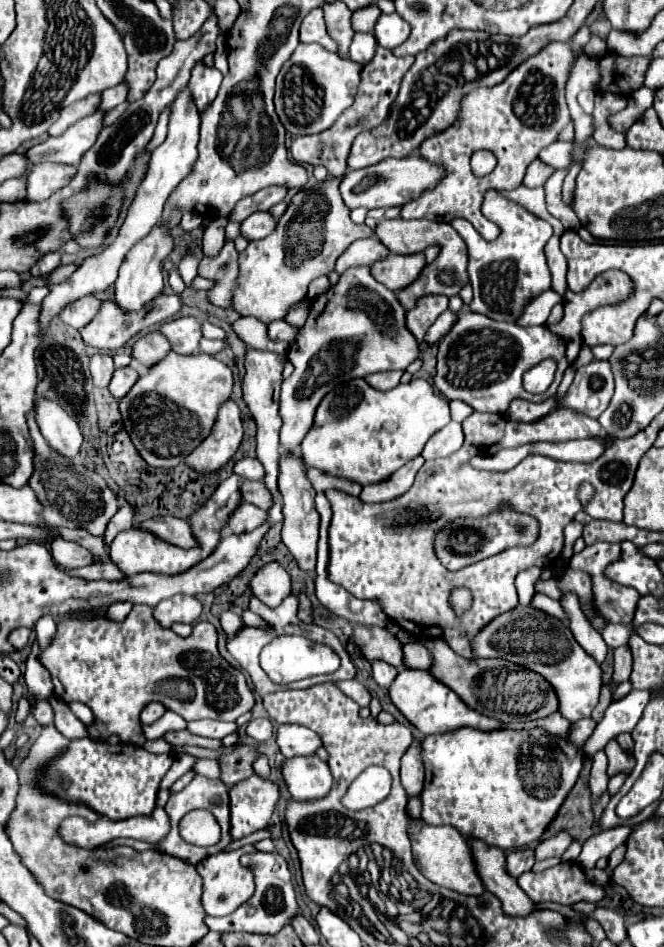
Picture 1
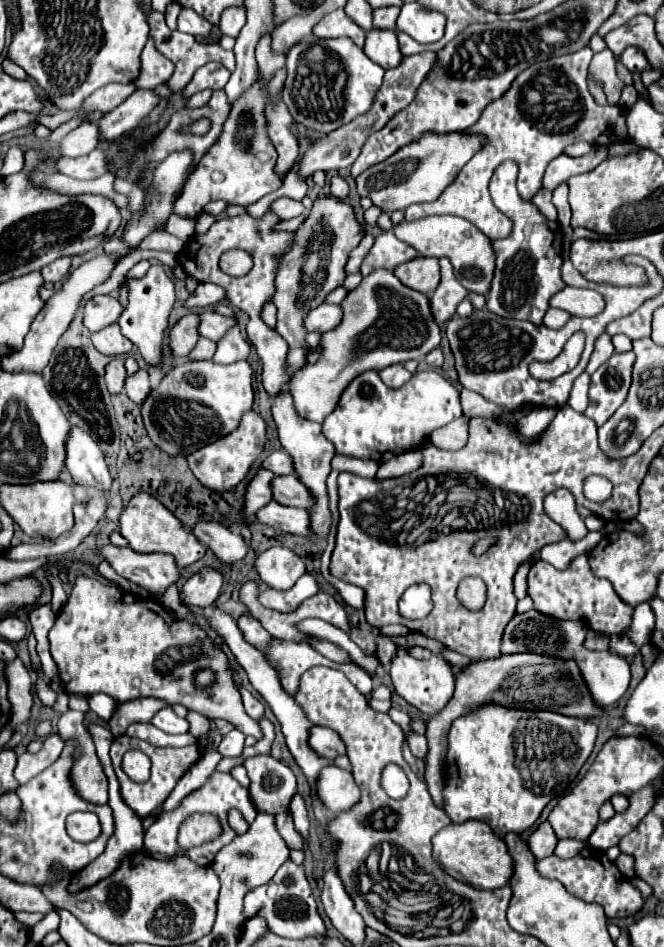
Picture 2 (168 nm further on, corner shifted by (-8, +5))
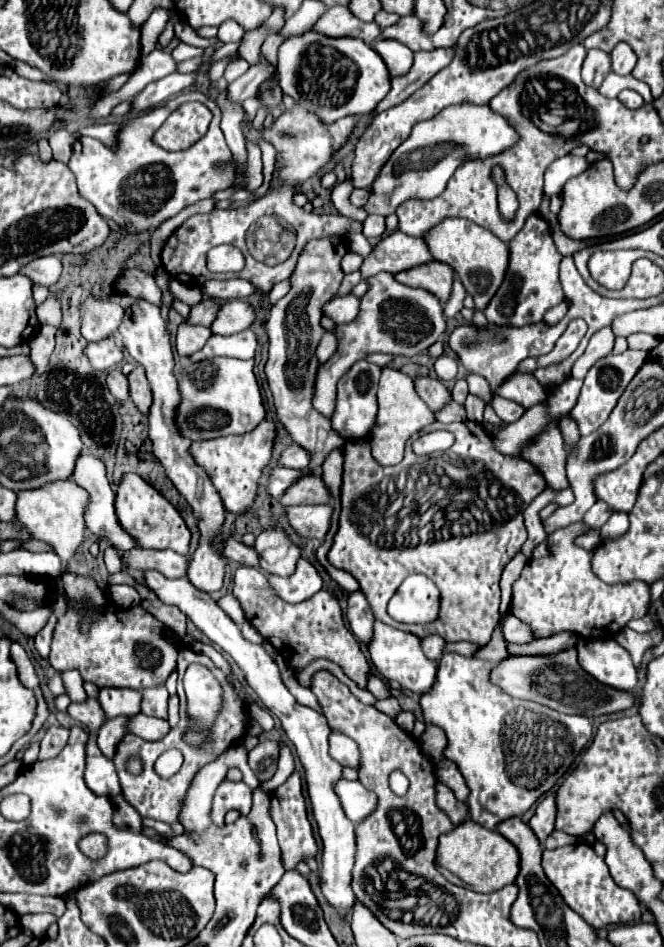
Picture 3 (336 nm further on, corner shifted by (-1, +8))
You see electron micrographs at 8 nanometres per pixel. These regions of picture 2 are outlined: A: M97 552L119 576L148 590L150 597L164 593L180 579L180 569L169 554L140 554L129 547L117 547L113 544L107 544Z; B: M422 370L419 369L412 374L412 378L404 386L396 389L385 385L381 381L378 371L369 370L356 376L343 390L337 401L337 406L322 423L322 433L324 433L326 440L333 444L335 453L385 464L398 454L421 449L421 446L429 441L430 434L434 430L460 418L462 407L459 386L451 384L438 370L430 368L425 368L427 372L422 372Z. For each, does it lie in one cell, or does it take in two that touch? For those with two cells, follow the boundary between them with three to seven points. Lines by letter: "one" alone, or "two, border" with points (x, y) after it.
A: one
B: one

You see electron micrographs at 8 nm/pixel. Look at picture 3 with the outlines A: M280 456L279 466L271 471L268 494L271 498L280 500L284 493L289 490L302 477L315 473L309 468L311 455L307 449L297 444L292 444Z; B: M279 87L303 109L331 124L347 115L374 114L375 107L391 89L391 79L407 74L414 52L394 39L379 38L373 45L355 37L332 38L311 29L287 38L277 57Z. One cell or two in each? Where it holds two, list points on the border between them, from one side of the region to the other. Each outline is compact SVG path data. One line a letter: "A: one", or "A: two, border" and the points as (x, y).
A: two, border (279, 466), (294, 468), (308, 468)
B: two, border (372, 45), (383, 61), (393, 77)

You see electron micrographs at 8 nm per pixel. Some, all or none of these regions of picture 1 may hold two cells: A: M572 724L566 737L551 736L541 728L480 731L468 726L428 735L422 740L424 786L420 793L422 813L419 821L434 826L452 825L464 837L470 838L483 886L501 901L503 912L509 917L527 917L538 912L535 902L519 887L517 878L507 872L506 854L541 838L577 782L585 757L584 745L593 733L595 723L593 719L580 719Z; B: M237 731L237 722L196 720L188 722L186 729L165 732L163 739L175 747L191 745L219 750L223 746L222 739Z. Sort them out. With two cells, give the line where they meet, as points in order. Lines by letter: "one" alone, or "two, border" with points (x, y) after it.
A: two, border (470, 839), (480, 839), (502, 848), (506, 853)
B: two, border (186, 729), (188, 728), (194, 734), (221, 740)

